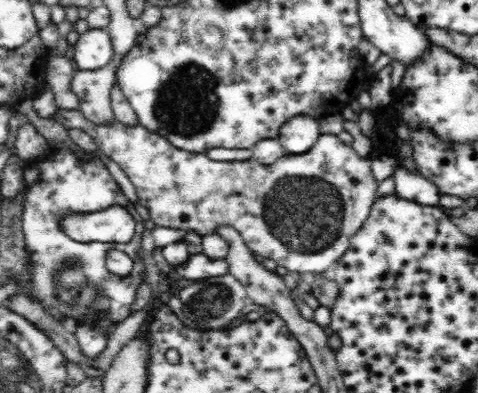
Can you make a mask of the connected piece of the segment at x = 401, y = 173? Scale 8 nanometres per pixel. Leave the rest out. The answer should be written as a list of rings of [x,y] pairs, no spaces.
[[[398,166],[394,173],[395,193],[400,198],[417,202],[424,206],[439,206],[441,192],[434,182],[426,180],[422,174],[410,172],[403,166]]]

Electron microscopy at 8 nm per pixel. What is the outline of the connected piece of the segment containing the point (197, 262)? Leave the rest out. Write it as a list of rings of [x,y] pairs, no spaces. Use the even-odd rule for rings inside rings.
[[[197,253],[189,256],[185,263],[175,268],[184,280],[198,281],[201,279],[221,277],[229,272],[228,261],[214,259],[204,253]]]

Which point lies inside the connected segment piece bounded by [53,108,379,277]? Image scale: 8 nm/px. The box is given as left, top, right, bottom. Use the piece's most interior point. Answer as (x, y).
(300, 211)

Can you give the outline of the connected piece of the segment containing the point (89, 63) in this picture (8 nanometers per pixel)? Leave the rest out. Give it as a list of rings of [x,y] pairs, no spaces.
[[[90,29],[79,35],[74,44],[73,62],[78,70],[94,70],[106,66],[112,58],[110,35],[104,29]]]

